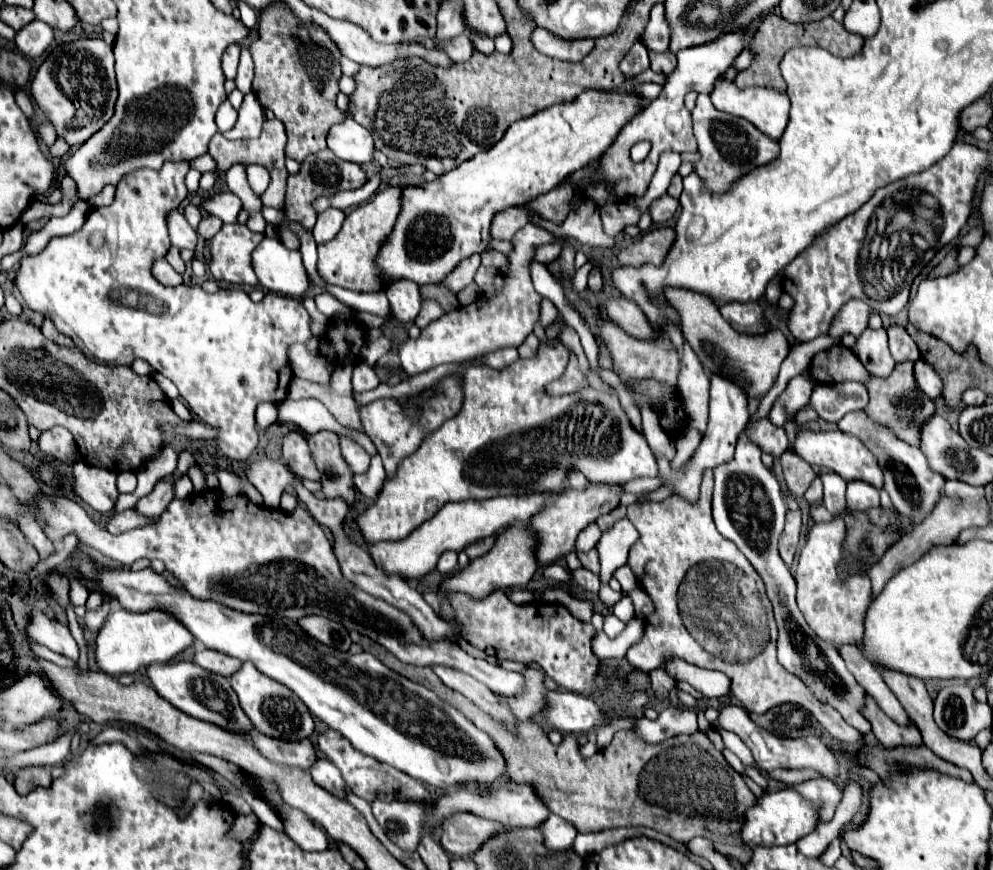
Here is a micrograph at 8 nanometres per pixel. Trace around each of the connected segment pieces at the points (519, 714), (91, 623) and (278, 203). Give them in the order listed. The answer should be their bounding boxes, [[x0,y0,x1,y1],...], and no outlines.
[[500,668,546,720],[84,600,112,632],[210,120,286,208]]

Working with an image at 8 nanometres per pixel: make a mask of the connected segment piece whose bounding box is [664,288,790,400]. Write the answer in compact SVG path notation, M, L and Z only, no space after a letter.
M666 288L666 298L674 308L678 308L682 316L682 332L700 358L704 370L718 372L718 376L730 376L734 384L742 384L746 388L748 398L762 398L766 392L774 386L774 380L778 378L778 370L782 360L788 356L788 338L780 328L772 328L766 332L766 336L746 336L740 332L734 332L730 324L722 318L718 312L718 306L706 298L704 294L696 294L690 290L680 288Z

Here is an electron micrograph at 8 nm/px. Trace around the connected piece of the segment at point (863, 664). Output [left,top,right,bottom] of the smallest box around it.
[838,646,910,724]

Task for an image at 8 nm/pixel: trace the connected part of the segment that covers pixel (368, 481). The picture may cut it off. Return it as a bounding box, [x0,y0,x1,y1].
[354,454,386,498]

